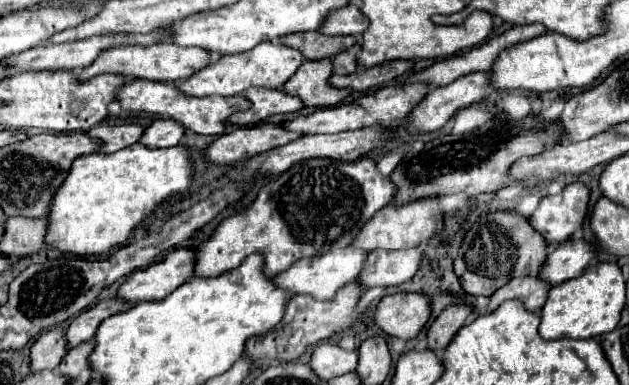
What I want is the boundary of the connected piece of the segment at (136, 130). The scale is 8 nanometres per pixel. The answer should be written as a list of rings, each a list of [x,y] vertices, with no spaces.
[[[100,123],[96,127],[92,127],[90,131],[86,131],[86,135],[102,139],[104,145],[100,151],[104,153],[114,153],[120,151],[132,143],[136,143],[144,133],[144,127],[138,123],[124,123],[124,125],[108,125],[108,123]]]

